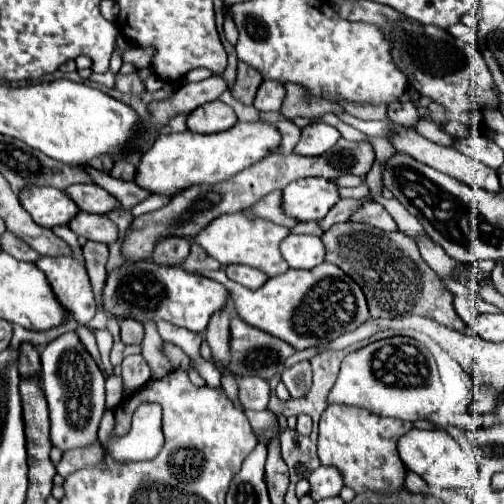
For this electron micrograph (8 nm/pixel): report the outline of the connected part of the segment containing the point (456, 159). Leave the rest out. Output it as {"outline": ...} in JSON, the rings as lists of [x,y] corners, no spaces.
{"outline":[[[394,124],[394,126],[396,126],[396,134],[390,138],[390,142],[396,146],[398,152],[404,152],[404,154],[408,154],[408,156],[414,156],[416,160],[424,162],[426,166],[432,166],[432,168],[436,168],[436,170],[440,170],[440,172],[444,172],[444,174],[460,180],[460,182],[466,182],[466,184],[470,184],[470,186],[474,186],[474,188],[500,190],[500,182],[498,182],[496,170],[484,166],[482,162],[478,162],[478,160],[474,160],[474,158],[468,158],[466,154],[458,152],[458,150],[452,148],[452,146],[448,146],[448,148],[446,148],[446,146],[438,146],[438,144],[422,138],[422,136],[420,136],[418,132],[414,132],[414,130],[404,130],[404,126],[398,126],[398,124]]]}

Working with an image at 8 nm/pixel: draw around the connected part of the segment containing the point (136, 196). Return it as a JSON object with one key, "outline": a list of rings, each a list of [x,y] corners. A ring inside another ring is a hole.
{"outline":[[[84,166],[84,168],[88,170],[88,174],[92,174],[92,178],[94,178],[94,182],[98,186],[102,186],[104,190],[108,190],[112,196],[116,196],[120,200],[124,210],[134,208],[138,202],[142,202],[142,200],[146,200],[150,196],[150,192],[146,188],[138,186],[136,182],[126,182],[126,180],[112,178],[112,176],[104,174],[104,172],[96,172],[90,166]]]}

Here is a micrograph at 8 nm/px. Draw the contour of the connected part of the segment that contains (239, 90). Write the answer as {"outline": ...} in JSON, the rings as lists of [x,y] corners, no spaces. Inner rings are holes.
{"outline":[[[238,62],[238,80],[230,90],[232,96],[238,102],[250,106],[254,102],[254,96],[256,96],[256,90],[260,88],[260,84],[262,84],[260,72],[256,72],[254,68],[248,68],[248,64],[244,64],[244,62]]]}

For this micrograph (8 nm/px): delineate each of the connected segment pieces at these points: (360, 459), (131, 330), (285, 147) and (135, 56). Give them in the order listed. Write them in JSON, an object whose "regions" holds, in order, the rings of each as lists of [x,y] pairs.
{"regions":[[[[330,404],[320,418],[318,450],[324,466],[336,466],[344,472],[344,484],[356,494],[366,490],[396,492],[404,488],[406,468],[398,456],[398,440],[414,428],[412,422],[398,418],[384,418],[358,406]]],[[[124,320],[124,324],[120,324],[122,332],[120,338],[124,344],[142,344],[144,340],[144,326],[136,324],[134,320]]],[[[280,120],[280,122],[276,122],[276,128],[280,128],[280,132],[282,132],[282,152],[292,152],[292,148],[296,146],[296,142],[300,140],[300,132],[302,132],[302,128],[300,126],[296,126],[292,120]]],[[[133,47],[122,53],[123,62],[132,63],[136,69],[149,67],[151,65],[152,56],[154,56],[154,50],[152,50],[152,48],[142,49]]]]}

